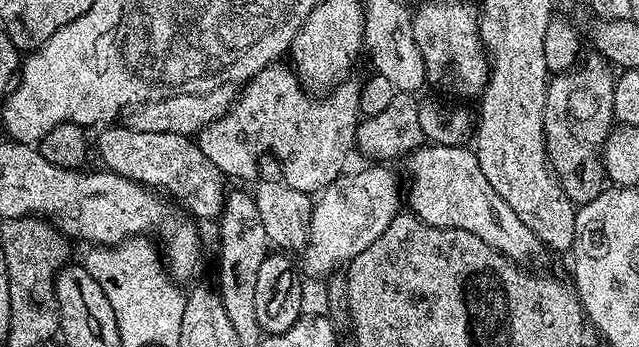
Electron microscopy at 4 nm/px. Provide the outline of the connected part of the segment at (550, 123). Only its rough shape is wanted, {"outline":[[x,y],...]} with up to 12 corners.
{"outline":[[605,58],[554,74],[545,155],[574,205],[607,186],[615,123]]}

